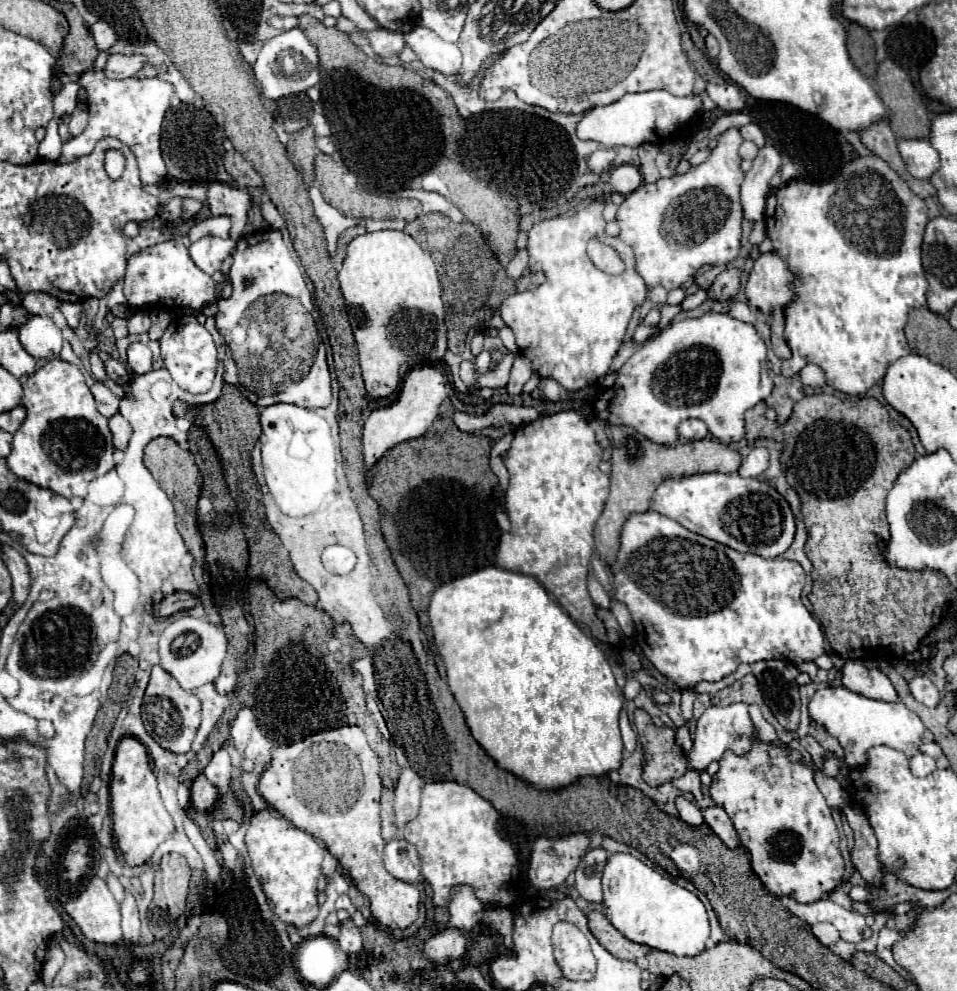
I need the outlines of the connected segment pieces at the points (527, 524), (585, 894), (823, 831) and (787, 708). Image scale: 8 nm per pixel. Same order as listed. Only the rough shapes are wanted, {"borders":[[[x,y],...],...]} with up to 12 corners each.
{"borders":[[[579,412],[519,428],[503,458],[501,568],[535,576],[617,646],[587,594],[609,494]],[[589,850],[575,868],[575,888],[587,902],[601,902],[607,850]],[[791,748],[725,752],[711,798],[775,896],[843,882],[831,808]],[[791,662],[741,664],[721,682],[695,690],[715,694],[745,674],[759,680],[765,704],[783,728],[799,728],[799,670]]]}

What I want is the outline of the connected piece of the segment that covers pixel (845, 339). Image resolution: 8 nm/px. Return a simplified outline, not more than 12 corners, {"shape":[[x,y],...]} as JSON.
{"shape":[[873,154],[771,190],[791,366],[865,394],[925,306],[925,200]]}

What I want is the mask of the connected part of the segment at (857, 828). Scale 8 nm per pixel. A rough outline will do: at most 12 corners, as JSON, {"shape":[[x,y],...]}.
{"shape":[[861,806],[841,810],[853,828],[851,862],[869,884],[881,882],[877,840]]}

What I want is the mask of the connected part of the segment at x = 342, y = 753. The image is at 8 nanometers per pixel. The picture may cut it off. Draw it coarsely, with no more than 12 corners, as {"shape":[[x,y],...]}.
{"shape":[[357,726],[273,750],[259,792],[323,840],[387,928],[419,890],[383,866],[379,758]]}

